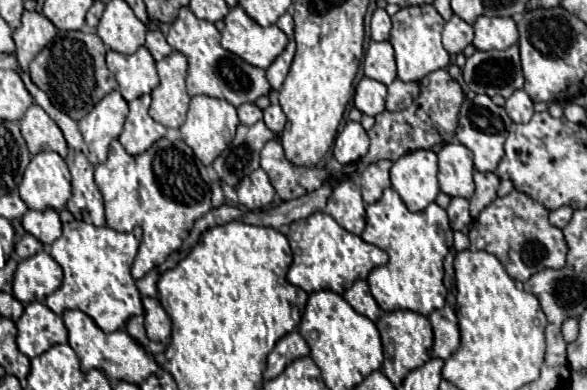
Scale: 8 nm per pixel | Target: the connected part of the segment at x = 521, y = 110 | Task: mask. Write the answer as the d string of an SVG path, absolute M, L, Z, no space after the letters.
M518 89L514 91L512 97L506 99L506 105L504 105L506 113L510 115L510 119L514 123L528 123L534 115L534 109L532 109L532 99L526 95L526 91Z

